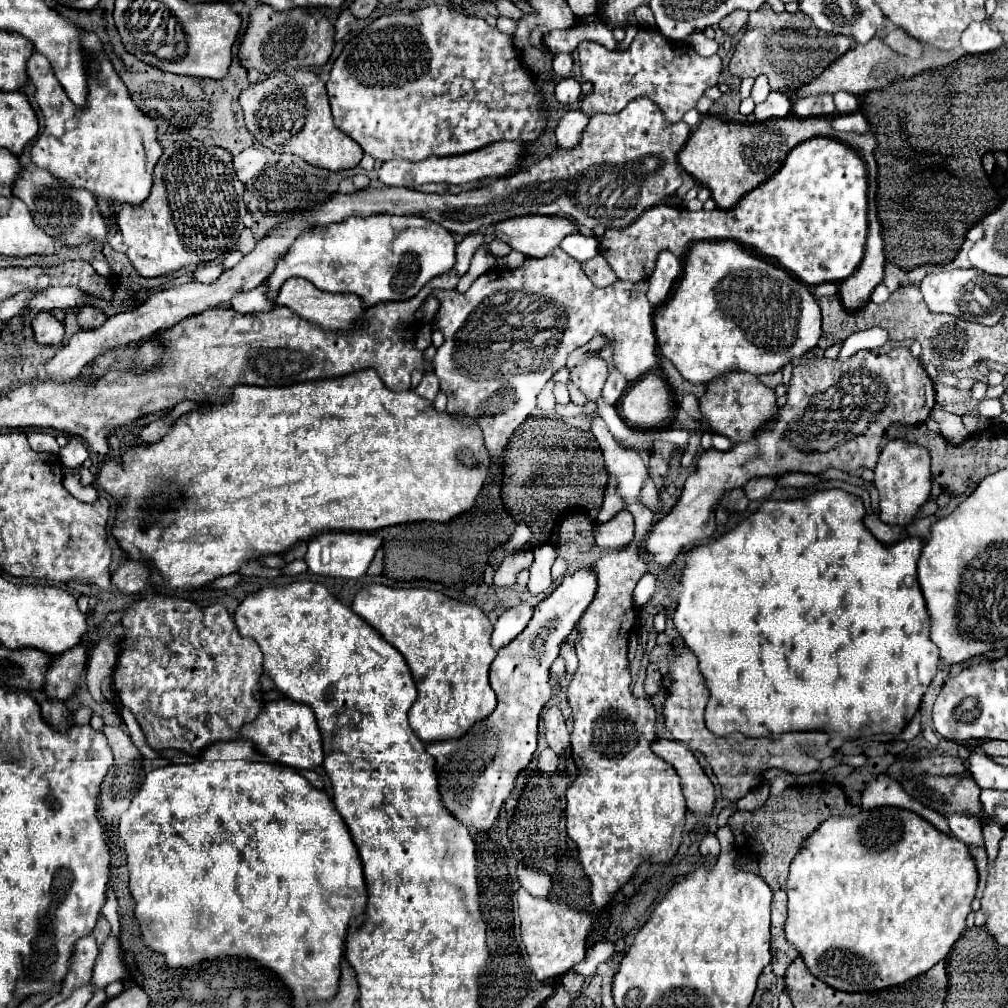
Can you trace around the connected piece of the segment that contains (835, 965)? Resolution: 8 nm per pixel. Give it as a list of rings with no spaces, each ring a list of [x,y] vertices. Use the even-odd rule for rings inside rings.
[[[875,808],[875,810],[859,812],[855,816],[831,816],[811,836],[805,838],[799,854],[795,854],[791,862],[791,872],[787,880],[789,914],[785,922],[785,938],[799,950],[799,956],[803,958],[809,972],[821,982],[829,984],[831,988],[843,990],[843,992],[883,990],[889,986],[903,984],[927,972],[949,954],[951,946],[957,942],[957,938],[965,930],[965,918],[971,910],[971,900],[975,898],[975,890],[977,890],[977,870],[975,870],[973,858],[969,856],[969,848],[963,842],[959,842],[955,836],[947,836],[939,832],[915,812],[909,812],[903,808]]]

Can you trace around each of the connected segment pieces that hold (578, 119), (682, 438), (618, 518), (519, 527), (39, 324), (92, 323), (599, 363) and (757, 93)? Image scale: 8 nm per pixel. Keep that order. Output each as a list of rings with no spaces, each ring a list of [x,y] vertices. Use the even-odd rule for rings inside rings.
[[[573,110],[571,120],[561,120],[557,130],[555,130],[557,144],[563,144],[563,146],[571,148],[579,140],[579,136],[581,136],[583,128],[587,126],[587,122],[589,122],[589,114],[581,112],[581,110]]]
[[[667,430],[665,440],[671,442],[671,444],[675,444],[675,446],[687,446],[689,434],[685,430]]]
[[[621,510],[607,524],[597,524],[593,530],[593,538],[601,548],[623,548],[633,542],[633,532],[633,516],[628,510]]]
[[[519,522],[519,524],[515,524],[515,526],[511,528],[509,538],[507,538],[507,542],[503,544],[503,550],[507,550],[509,554],[515,554],[515,552],[519,552],[529,540],[531,540],[531,530],[529,530],[529,526],[523,524],[523,522]]]
[[[39,312],[33,322],[33,334],[35,334],[35,340],[39,344],[47,344],[47,346],[55,346],[55,344],[63,344],[63,338],[65,338],[65,326],[63,322],[55,320],[49,312]]]
[[[85,306],[85,308],[79,312],[79,326],[81,326],[83,330],[95,330],[95,328],[99,328],[105,320],[107,320],[107,316],[103,314],[103,310],[93,308],[93,306]]]
[[[587,352],[585,360],[571,368],[571,380],[587,396],[587,400],[597,400],[601,396],[607,372],[607,362],[599,356],[599,352]]]
[[[761,74],[755,78],[755,84],[753,84],[753,90],[751,90],[751,98],[755,100],[755,104],[763,102],[769,94],[769,84],[767,84],[767,78]]]

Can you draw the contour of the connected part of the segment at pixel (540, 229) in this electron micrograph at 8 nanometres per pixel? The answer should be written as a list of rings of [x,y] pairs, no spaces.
[[[539,214],[509,218],[495,226],[495,236],[499,240],[529,258],[543,258],[551,254],[553,248],[559,248],[565,236],[577,232],[579,226],[567,218]]]

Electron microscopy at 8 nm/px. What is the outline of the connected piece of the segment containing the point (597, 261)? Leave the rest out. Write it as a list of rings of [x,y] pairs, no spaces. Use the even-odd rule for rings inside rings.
[[[601,254],[595,256],[595,258],[591,258],[591,260],[587,260],[587,262],[583,262],[583,272],[599,288],[605,288],[605,286],[609,286],[609,284],[613,284],[617,280],[617,276],[611,270],[609,262]]]

